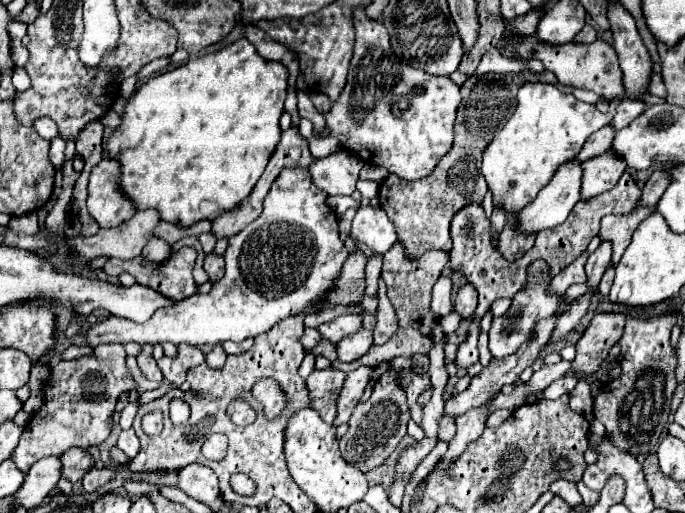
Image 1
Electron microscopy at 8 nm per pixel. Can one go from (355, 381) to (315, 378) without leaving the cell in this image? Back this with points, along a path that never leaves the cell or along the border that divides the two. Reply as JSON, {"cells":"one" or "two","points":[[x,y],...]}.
{"cells":"two","points":[[333,425],[336,417],[337,397],[339,396],[340,390],[342,389],[347,373]]}

